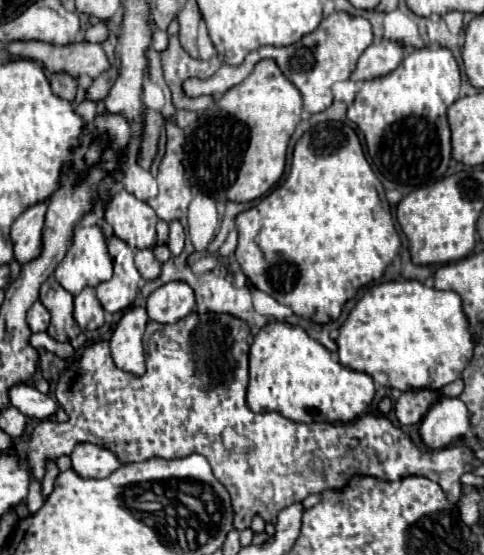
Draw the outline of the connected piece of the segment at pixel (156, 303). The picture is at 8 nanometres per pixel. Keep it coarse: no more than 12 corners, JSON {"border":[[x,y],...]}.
{"border":[[166,283],[150,293],[148,317],[176,323],[194,307],[186,283]]}

